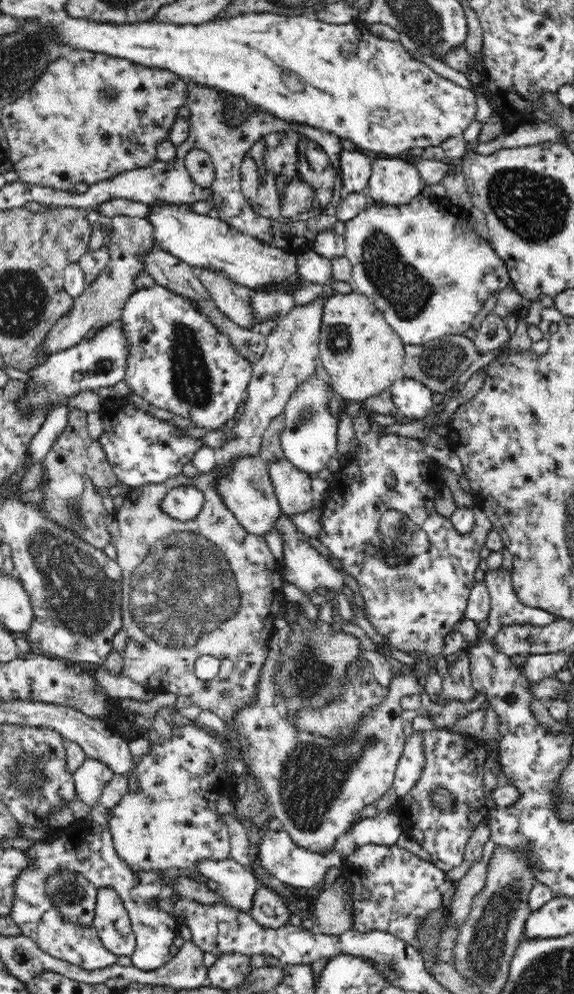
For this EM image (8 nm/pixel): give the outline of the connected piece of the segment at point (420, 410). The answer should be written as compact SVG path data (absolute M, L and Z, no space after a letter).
M402 377L387 391L399 413L415 421L424 419L435 406L433 393L417 380Z

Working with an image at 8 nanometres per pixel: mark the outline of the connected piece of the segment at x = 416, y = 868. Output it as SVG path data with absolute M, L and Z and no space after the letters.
M365 844L357 848L349 857L348 862L340 869L341 876L350 882L353 890L353 928L360 932L381 930L400 937L412 946L418 946L416 926L418 922L438 906L446 907L450 904L453 882L446 879L445 873L430 862L425 862L412 852L396 844L379 845Z

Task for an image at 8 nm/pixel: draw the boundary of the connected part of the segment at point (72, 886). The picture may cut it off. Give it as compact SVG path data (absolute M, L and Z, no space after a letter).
M83 875L54 876L47 882L47 896L64 918L92 925L97 890Z

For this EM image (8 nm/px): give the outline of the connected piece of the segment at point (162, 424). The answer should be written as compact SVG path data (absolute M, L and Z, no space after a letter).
M104 406L102 416L104 431L98 442L119 482L132 488L145 484L162 484L169 478L180 476L182 467L191 462L198 449L206 447L203 438L183 433L184 430L170 423L170 420L158 419L148 411L127 407L123 412L120 408L119 412L108 412Z

